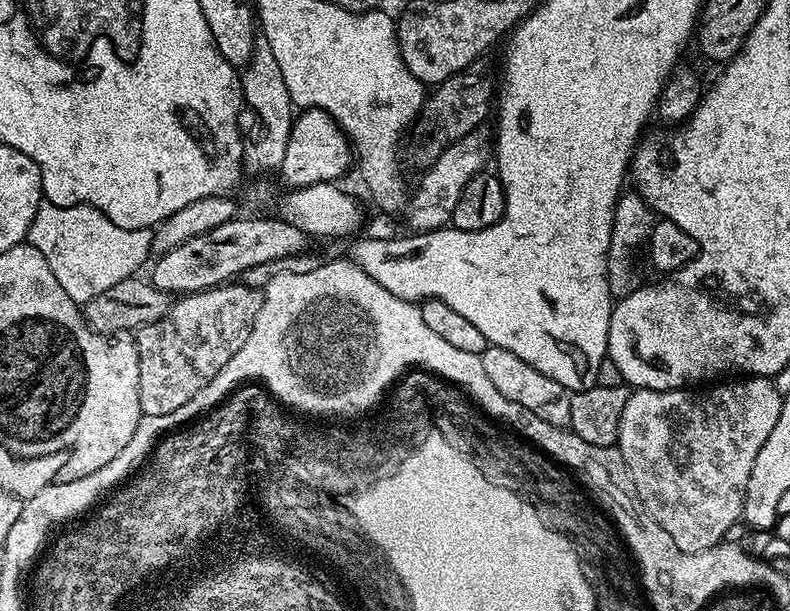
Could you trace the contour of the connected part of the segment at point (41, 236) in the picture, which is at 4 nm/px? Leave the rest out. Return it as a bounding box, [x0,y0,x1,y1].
[28,202,153,306]

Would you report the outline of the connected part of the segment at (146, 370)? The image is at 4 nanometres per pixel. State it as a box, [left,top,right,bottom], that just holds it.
[134,282,264,416]

